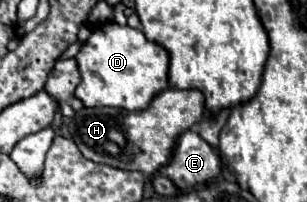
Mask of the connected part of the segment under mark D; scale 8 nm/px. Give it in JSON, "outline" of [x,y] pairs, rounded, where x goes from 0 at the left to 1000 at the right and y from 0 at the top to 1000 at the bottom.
{"outline":[[[342,114],[303,144],[290,203],[251,262],[251,312],[264,351],[264,411],[244,441],[244,480],[277,510],[277,530],[368,530],[404,550],[453,550],[476,540],[492,510],[492,470],[505,450],[537,450],[550,431],[550,262],[531,223],[485,203],[466,153],[394,134],[381,114]]]}

